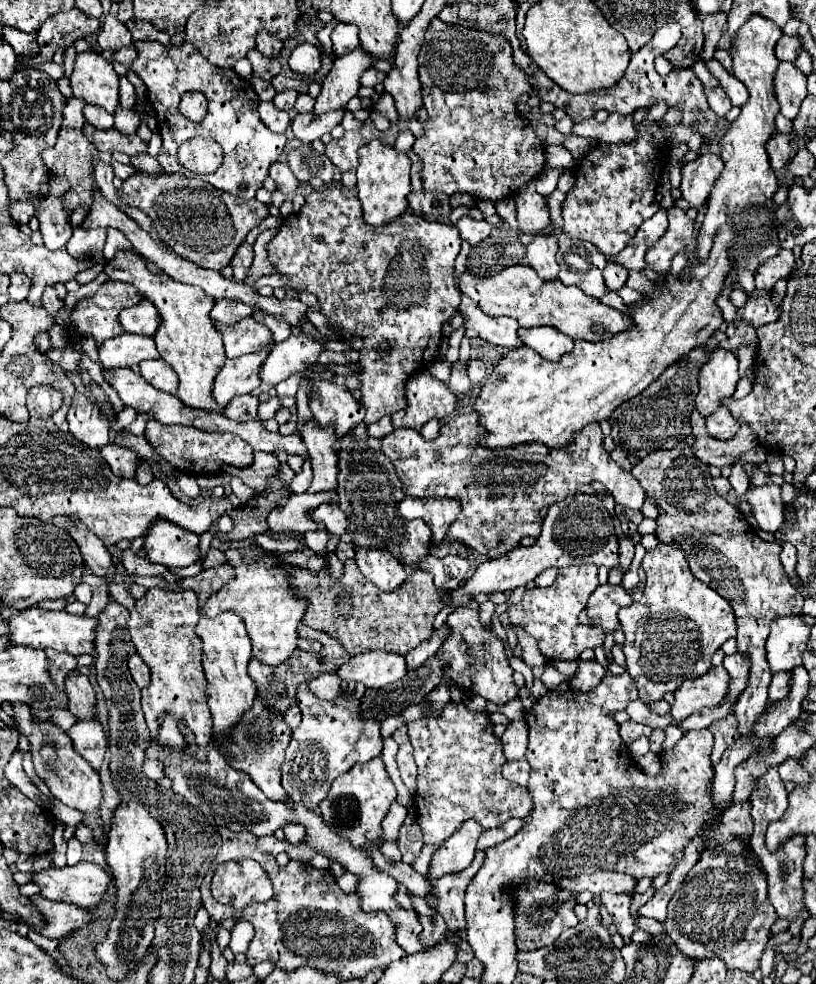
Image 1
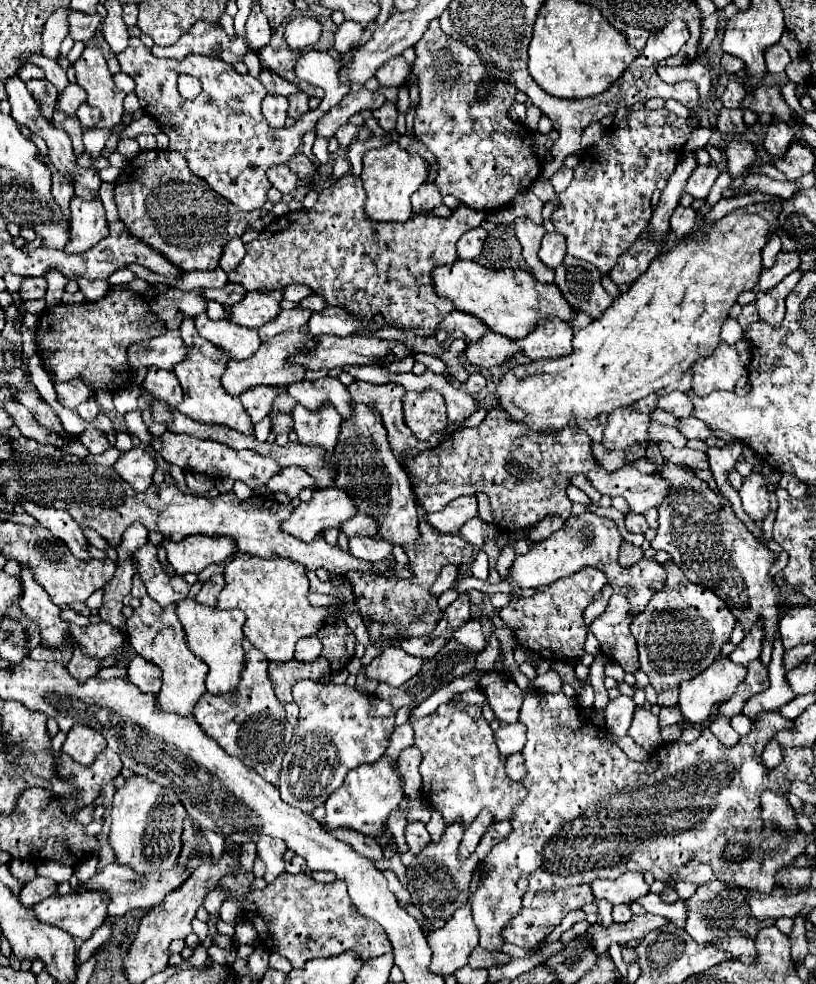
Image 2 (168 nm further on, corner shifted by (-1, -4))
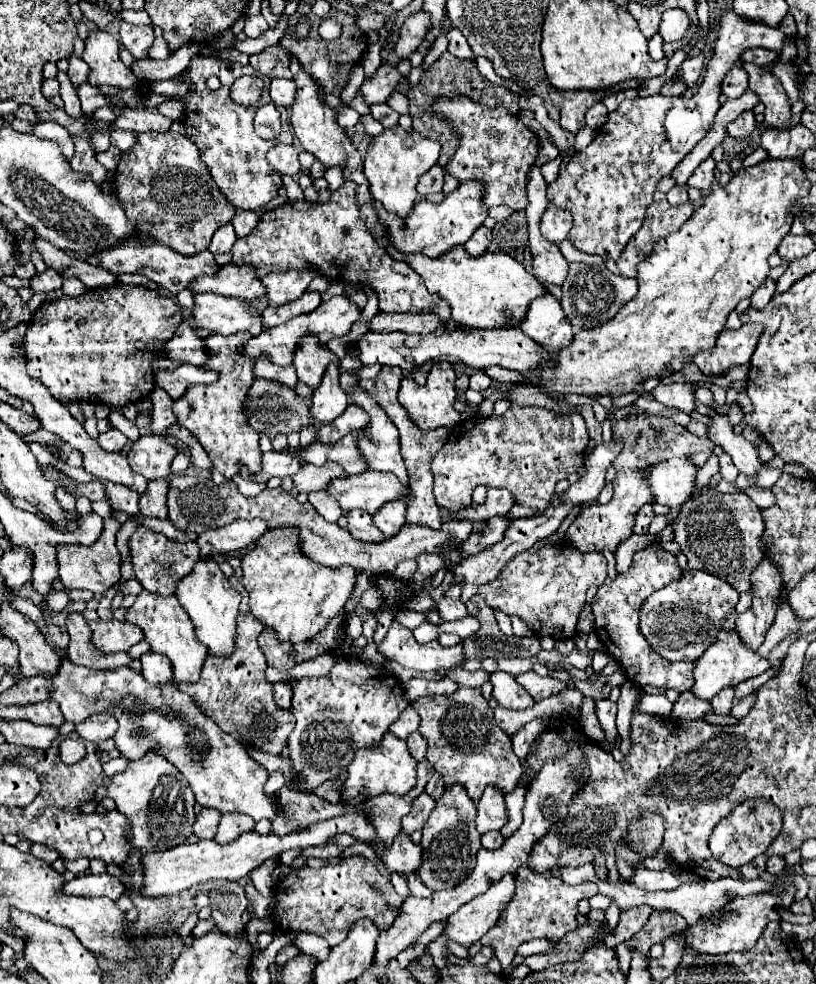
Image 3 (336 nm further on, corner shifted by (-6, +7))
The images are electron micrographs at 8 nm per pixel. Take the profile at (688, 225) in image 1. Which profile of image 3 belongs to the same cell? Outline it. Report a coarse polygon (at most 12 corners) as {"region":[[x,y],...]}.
{"region":[[673,186],[667,200],[673,206],[685,204],[687,186]]}

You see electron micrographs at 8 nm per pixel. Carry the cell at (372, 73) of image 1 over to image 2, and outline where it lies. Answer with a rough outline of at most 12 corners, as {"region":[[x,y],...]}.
{"region":[[394,57],[376,71],[380,87],[400,87],[410,65]]}

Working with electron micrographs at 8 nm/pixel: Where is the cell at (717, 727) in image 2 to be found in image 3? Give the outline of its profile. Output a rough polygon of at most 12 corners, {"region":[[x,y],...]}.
{"region":[[733,688],[711,698],[713,710],[725,716],[731,710]]}

